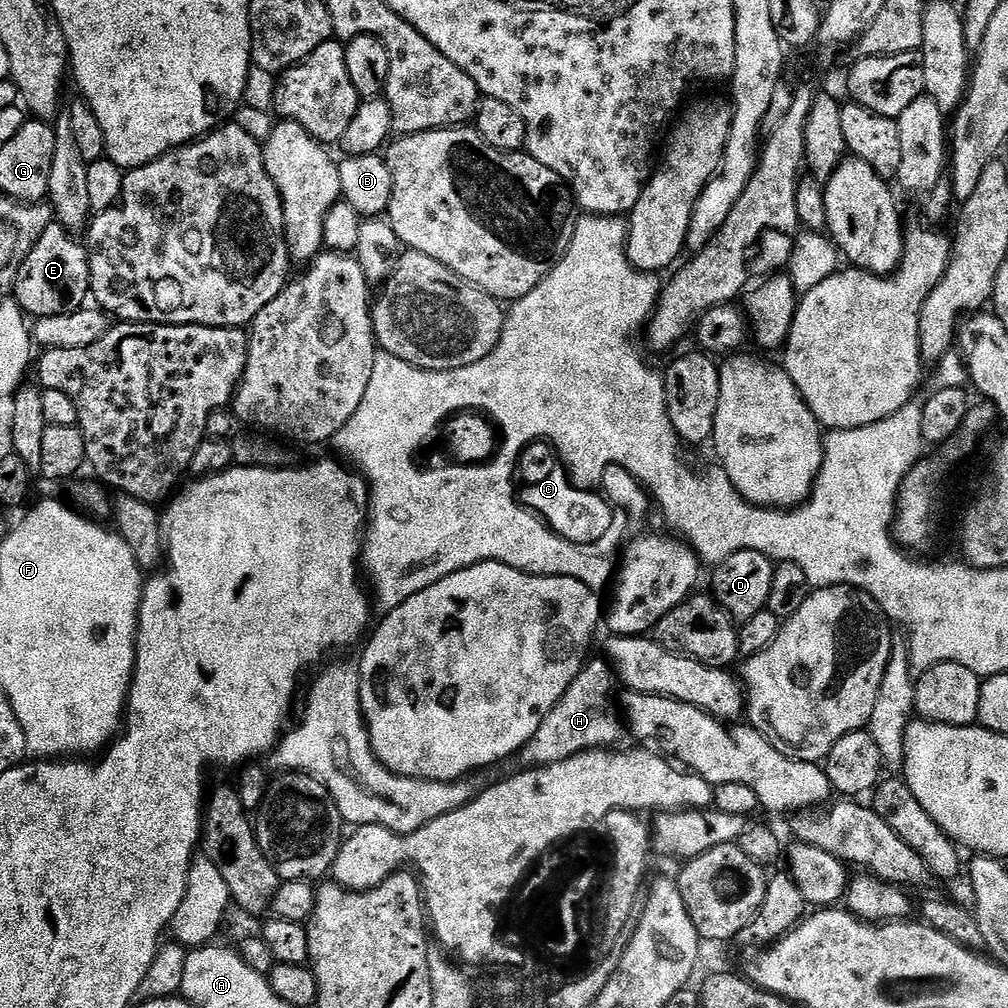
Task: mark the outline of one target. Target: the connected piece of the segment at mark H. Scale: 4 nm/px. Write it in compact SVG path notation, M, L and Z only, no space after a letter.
M589 659L584 668L574 678L566 694L553 706L550 714L538 726L538 734L530 738L525 748L520 749L518 760L524 766L539 766L562 762L579 752L593 750L612 750L626 736L626 724L621 713L612 705L612 691L618 688L618 680L614 669L607 659Z

